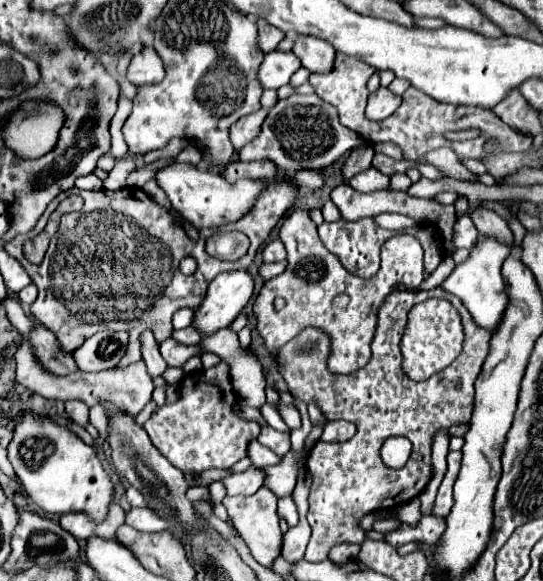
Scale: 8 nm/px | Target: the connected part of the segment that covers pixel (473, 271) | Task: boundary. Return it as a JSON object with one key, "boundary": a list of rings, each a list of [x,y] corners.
{"boundary":[[[480,235],[478,237],[478,243],[474,245],[470,257],[460,263],[454,273],[442,283],[442,289],[460,297],[460,301],[466,305],[466,309],[472,313],[474,321],[488,329],[488,331],[494,331],[496,325],[500,323],[500,317],[504,315],[504,309],[506,309],[506,303],[508,303],[508,295],[506,295],[506,287],[504,287],[504,281],[502,281],[502,275],[500,275],[500,267],[504,263],[504,259],[510,255],[510,247],[500,243],[496,237],[484,237]]]}

